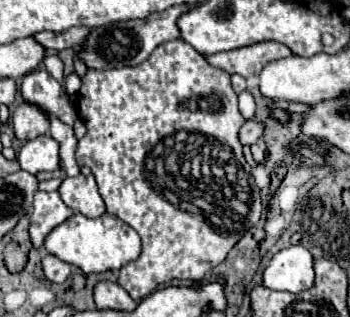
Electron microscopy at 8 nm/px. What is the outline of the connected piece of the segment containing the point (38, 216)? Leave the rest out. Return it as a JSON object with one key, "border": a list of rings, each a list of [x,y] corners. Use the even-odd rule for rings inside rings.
{"border":[[[37,191],[34,195],[33,213],[31,213],[31,225],[29,225],[29,235],[33,245],[41,247],[47,233],[57,225],[61,225],[71,215],[73,211],[63,203],[57,191]]]}

